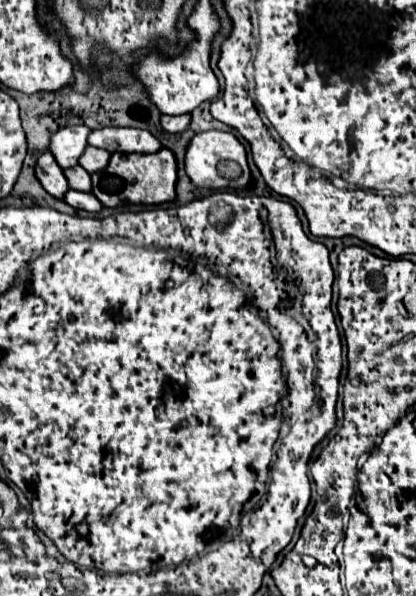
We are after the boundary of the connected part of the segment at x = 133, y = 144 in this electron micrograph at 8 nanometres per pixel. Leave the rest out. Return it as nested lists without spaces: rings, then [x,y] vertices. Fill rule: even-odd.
[[[101,127],[89,135],[89,145],[101,147],[109,153],[155,153],[161,149],[157,137],[143,129],[131,127]]]

